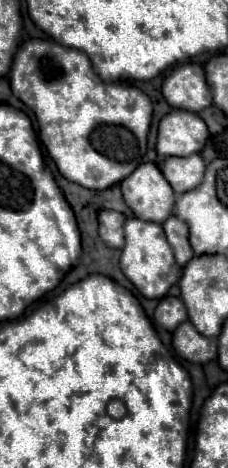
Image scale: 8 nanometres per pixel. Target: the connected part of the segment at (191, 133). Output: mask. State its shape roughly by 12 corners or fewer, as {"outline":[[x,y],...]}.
{"outline":[[174,109],[158,125],[162,157],[200,153],[208,139],[204,119]]}

